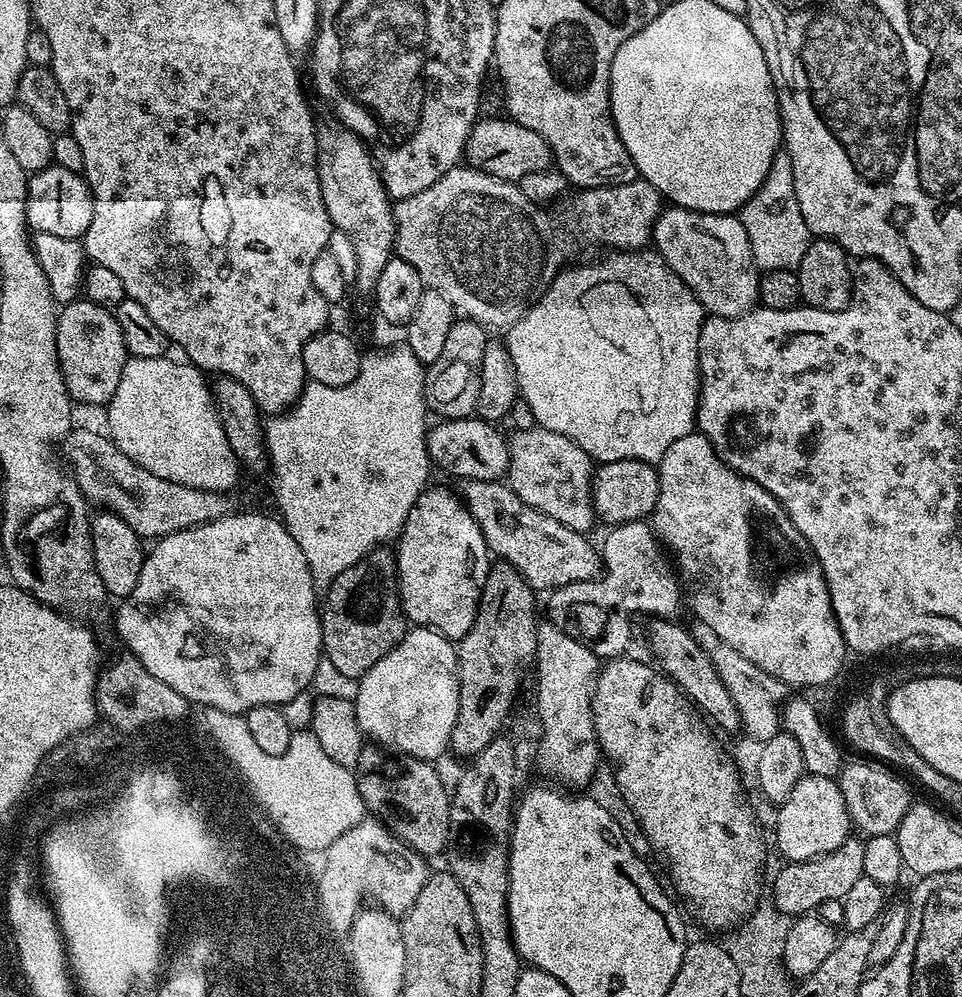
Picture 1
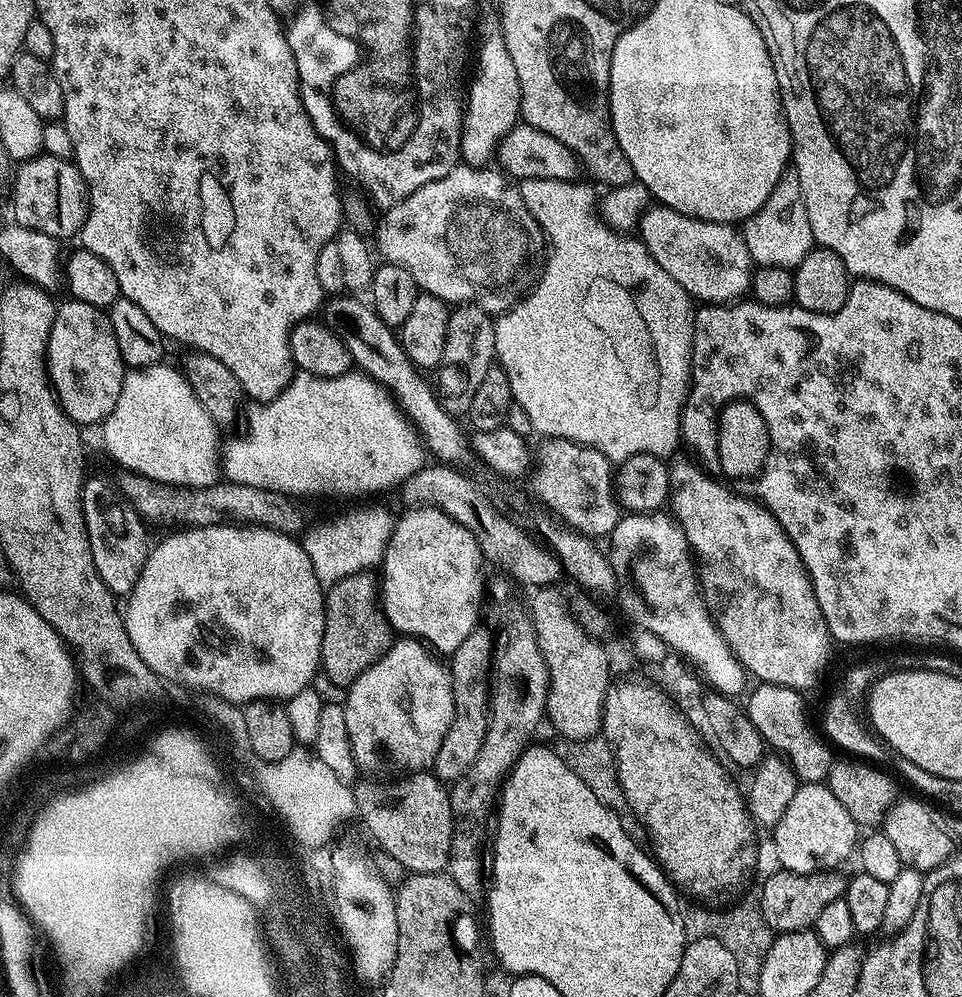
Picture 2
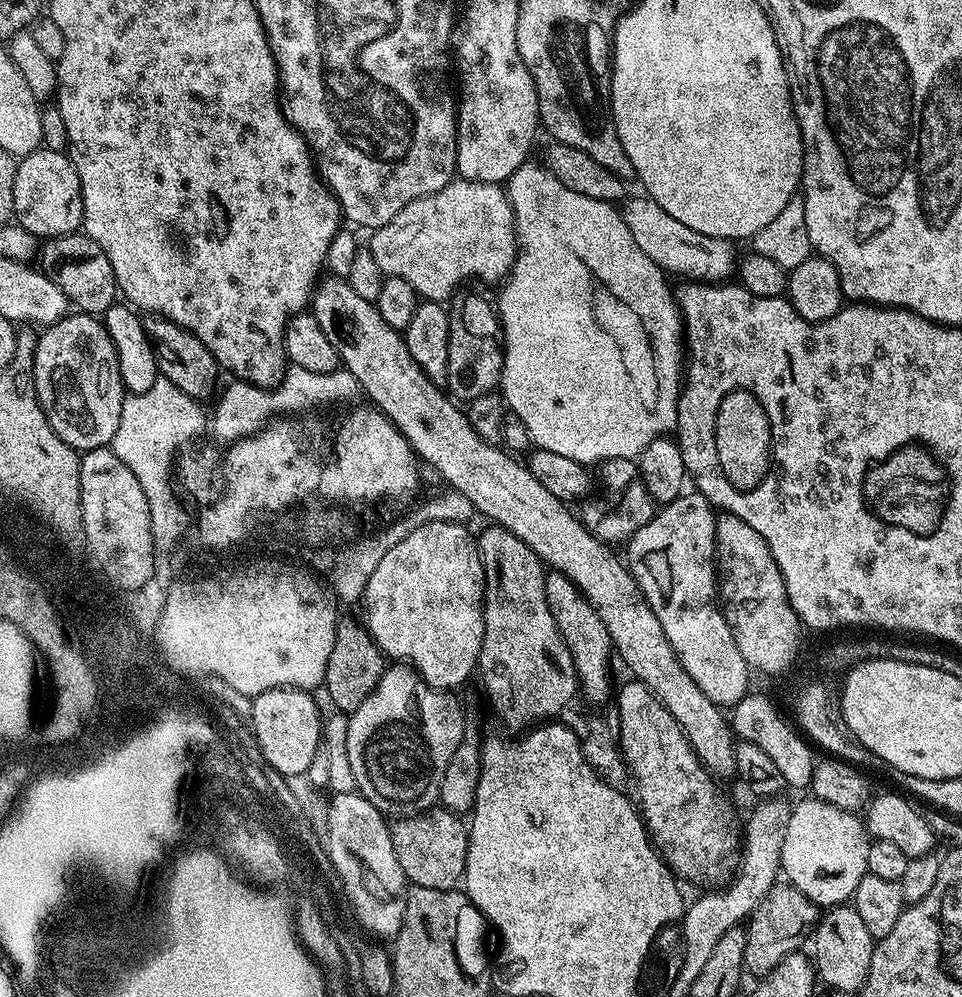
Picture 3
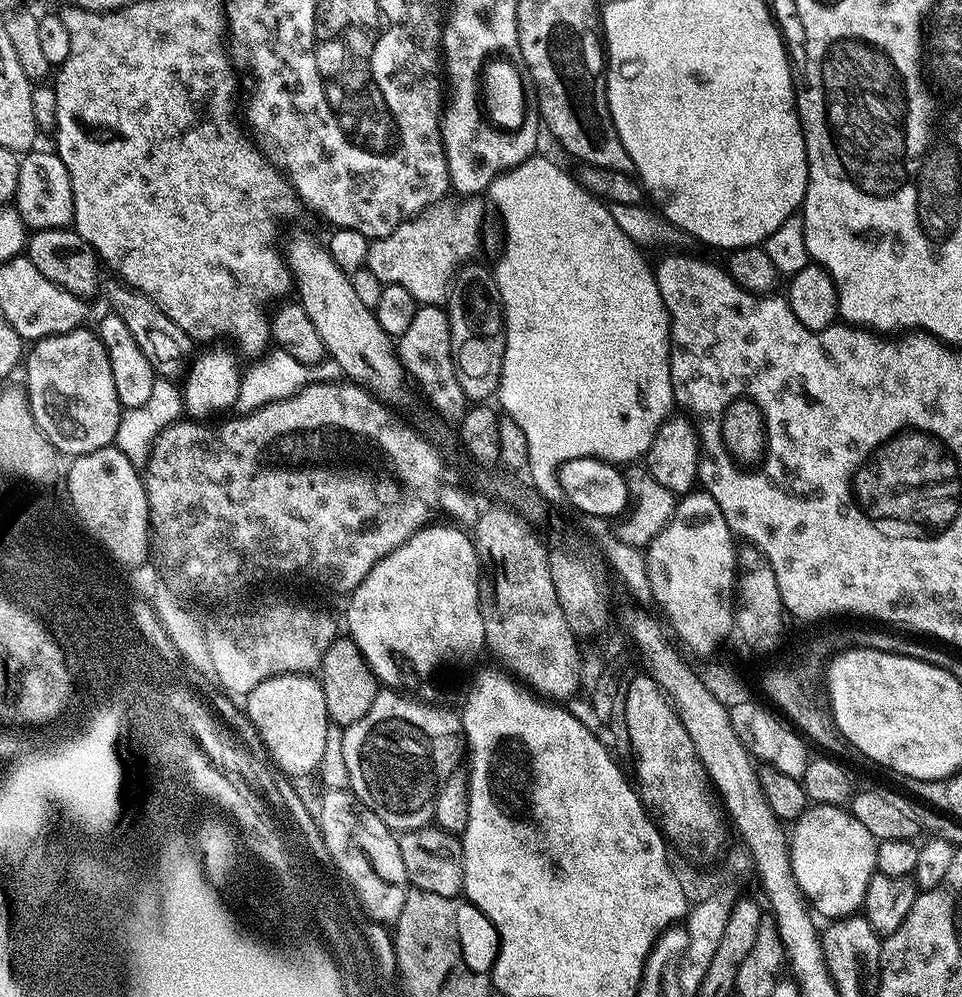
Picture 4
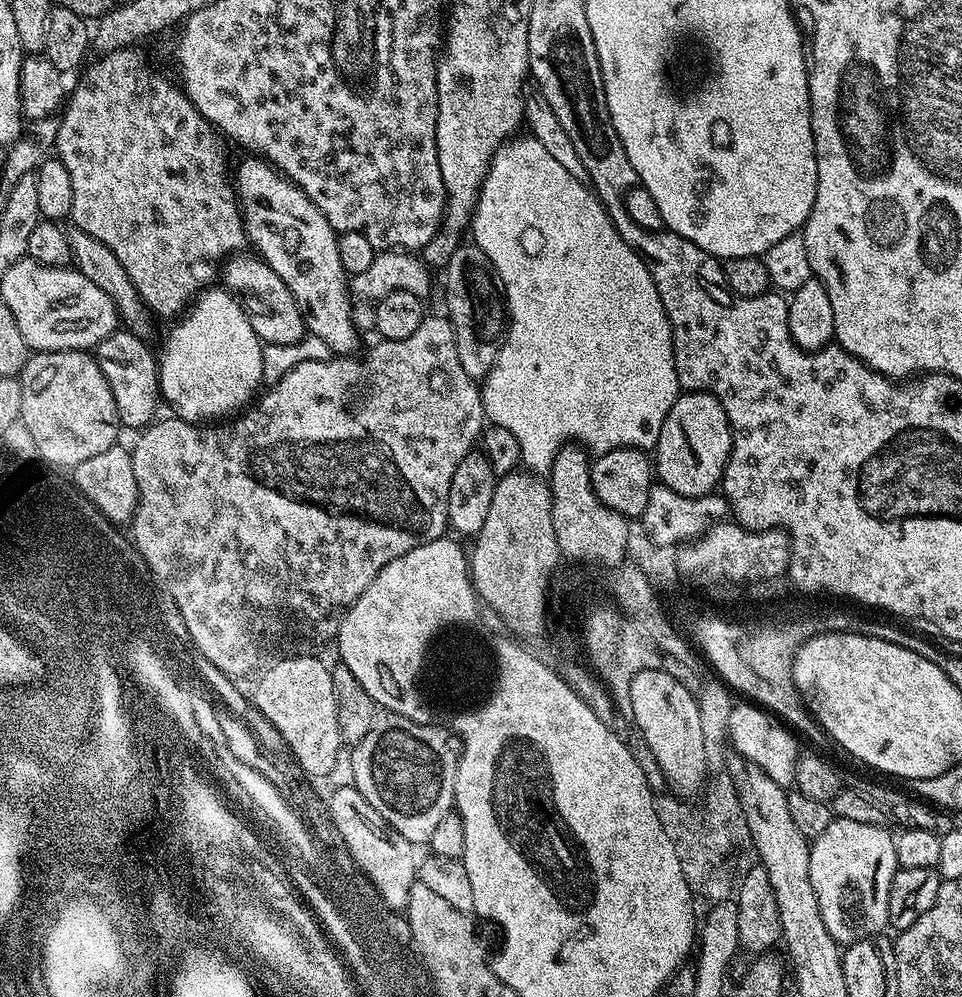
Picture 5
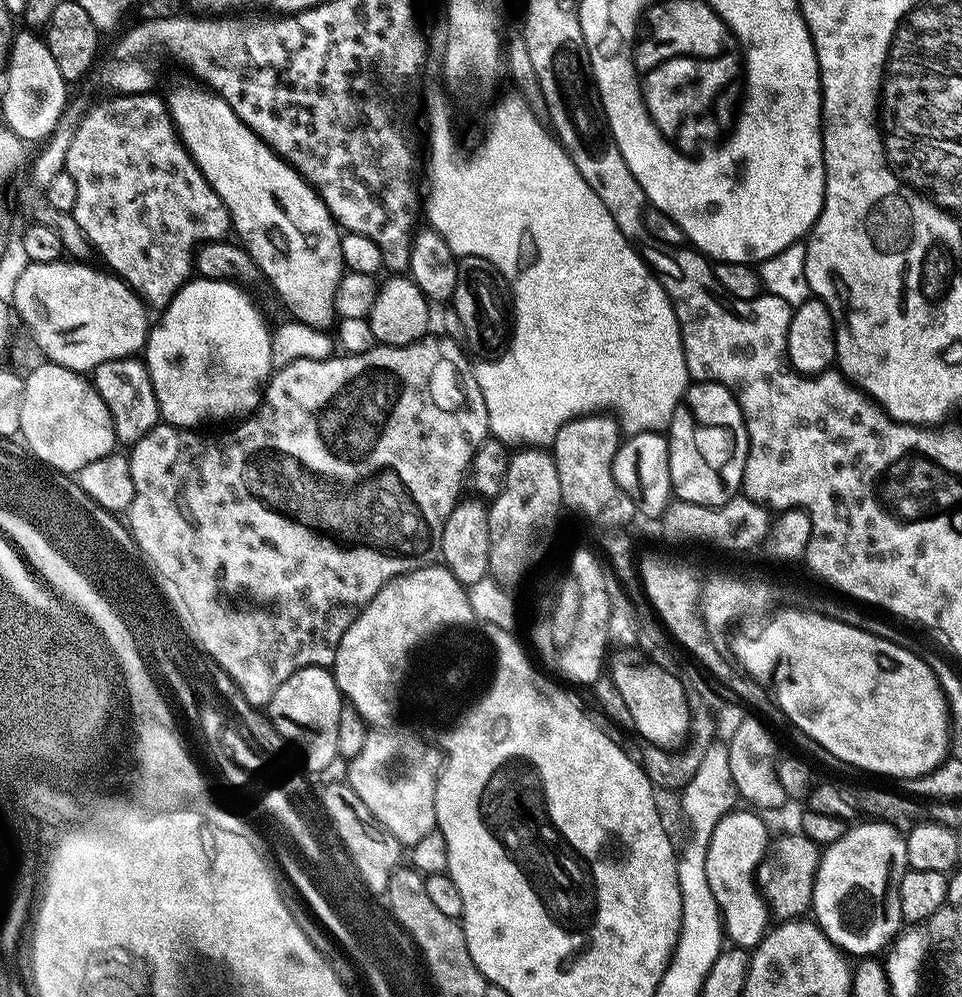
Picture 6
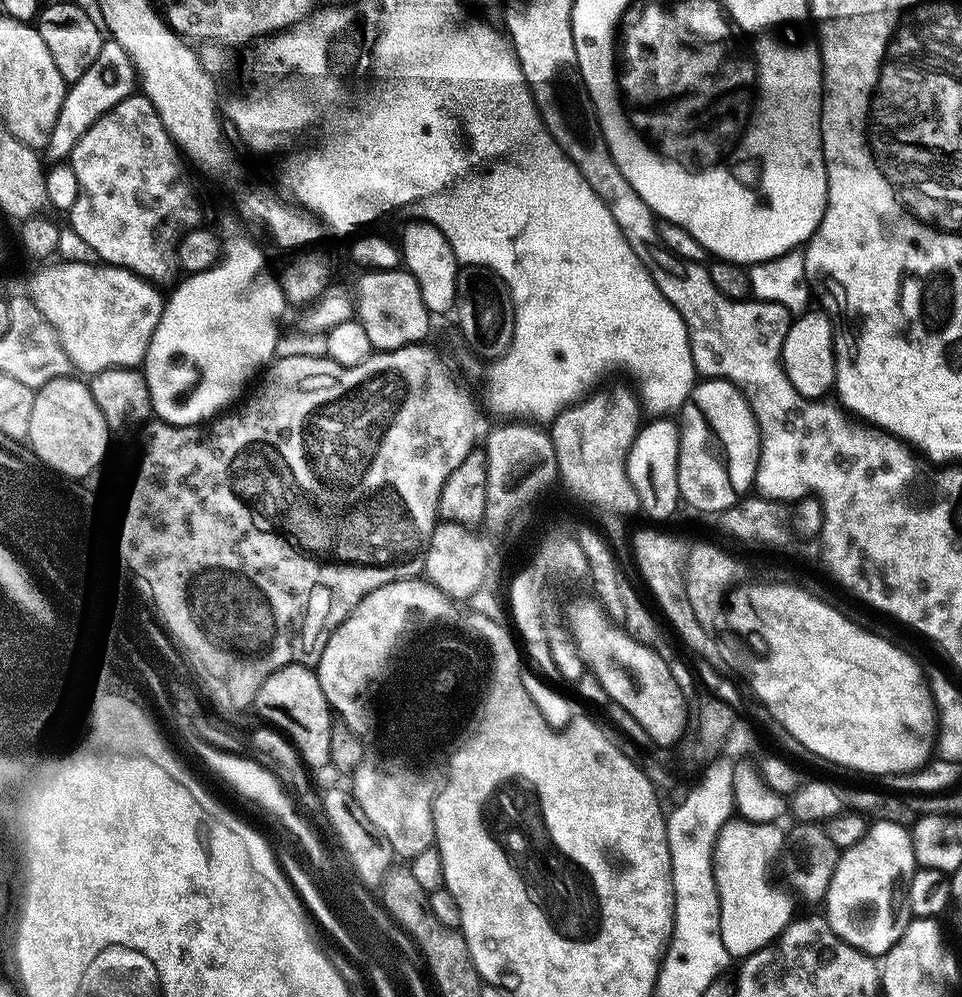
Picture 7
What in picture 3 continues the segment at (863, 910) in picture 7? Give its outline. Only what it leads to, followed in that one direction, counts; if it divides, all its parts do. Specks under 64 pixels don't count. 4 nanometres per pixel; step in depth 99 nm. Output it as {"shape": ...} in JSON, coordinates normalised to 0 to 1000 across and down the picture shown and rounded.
{"shape":[[[847,800],[839,801],[823,810],[821,824],[817,828],[817,841],[813,845],[811,869],[818,886],[834,893],[838,901],[860,913],[885,904],[888,893],[892,893],[892,885],[896,885],[896,881],[902,878],[904,840],[899,823],[891,815],[871,812],[871,808],[863,808]]]}

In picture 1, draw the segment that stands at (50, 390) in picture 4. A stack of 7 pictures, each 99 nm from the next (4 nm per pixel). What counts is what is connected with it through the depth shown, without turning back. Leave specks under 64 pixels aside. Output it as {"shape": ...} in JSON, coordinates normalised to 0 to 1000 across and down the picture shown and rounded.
{"shape":[[[80,299],[65,306],[58,319],[58,350],[72,398],[80,406],[111,406],[119,391],[123,391],[127,371],[135,360],[120,312],[102,307],[90,299]]]}

